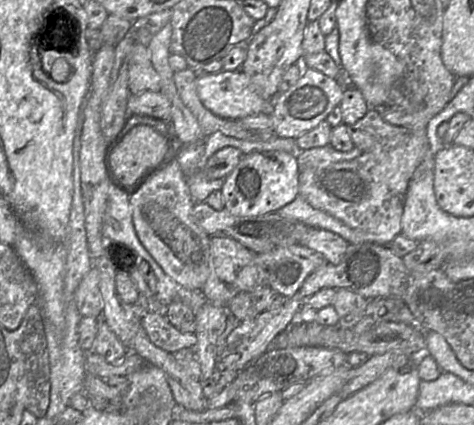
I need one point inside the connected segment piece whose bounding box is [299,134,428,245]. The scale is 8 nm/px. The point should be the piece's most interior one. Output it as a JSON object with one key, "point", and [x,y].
{"point":[368,193]}

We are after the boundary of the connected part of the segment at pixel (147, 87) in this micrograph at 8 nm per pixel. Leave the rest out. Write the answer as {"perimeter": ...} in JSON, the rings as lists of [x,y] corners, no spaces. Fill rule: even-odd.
{"perimeter":[[[141,43],[134,44],[130,53],[128,87],[131,95],[161,89],[161,79],[152,65],[150,51]]]}

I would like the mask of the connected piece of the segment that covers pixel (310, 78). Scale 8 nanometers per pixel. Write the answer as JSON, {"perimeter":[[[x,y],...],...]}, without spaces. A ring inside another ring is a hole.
{"perimeter":[[[304,68],[300,79],[287,91],[279,92],[268,111],[273,120],[273,133],[282,138],[297,139],[326,120],[329,113],[339,106],[345,86],[319,71]]]}

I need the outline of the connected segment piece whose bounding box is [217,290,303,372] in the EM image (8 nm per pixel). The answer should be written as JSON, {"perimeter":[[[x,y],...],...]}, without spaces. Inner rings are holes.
{"perimeter":[[[299,290],[294,297],[286,299],[279,308],[265,311],[253,319],[241,321],[227,338],[225,351],[220,361],[217,362],[217,371],[242,369],[254,356],[265,351],[272,340],[298,318],[302,305],[303,298],[300,296]]]}

